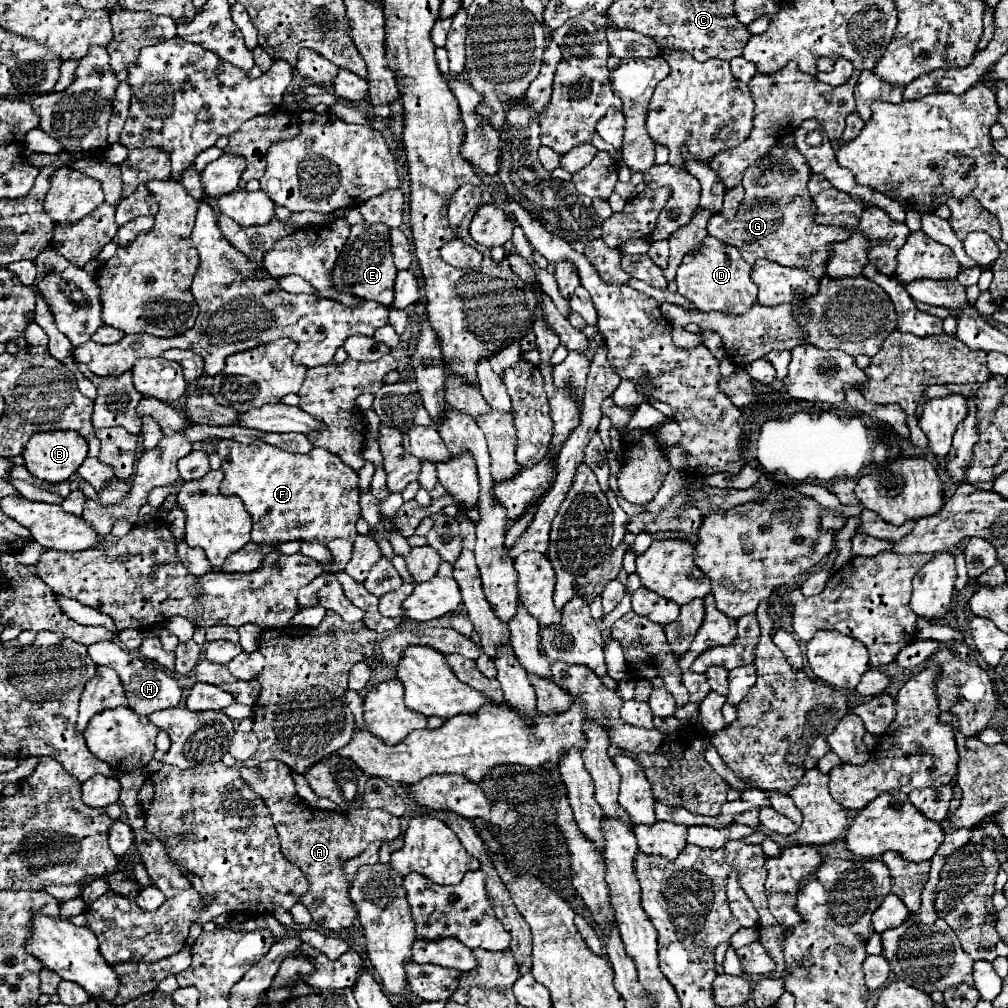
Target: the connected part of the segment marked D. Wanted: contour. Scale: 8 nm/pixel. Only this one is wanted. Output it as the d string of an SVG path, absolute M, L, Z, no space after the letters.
M708 237L698 253L688 253L676 271L678 293L700 311L718 311L726 315L742 315L756 303L758 287L750 277L752 267L740 257L738 249Z

